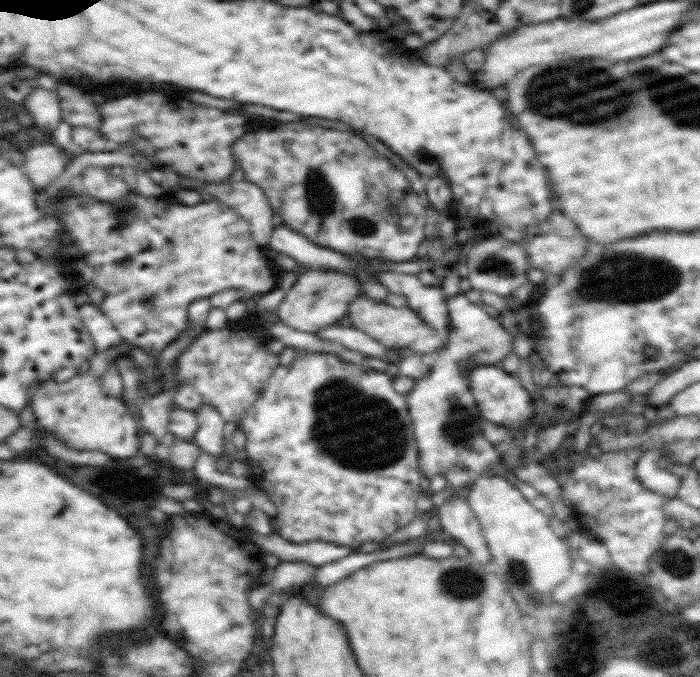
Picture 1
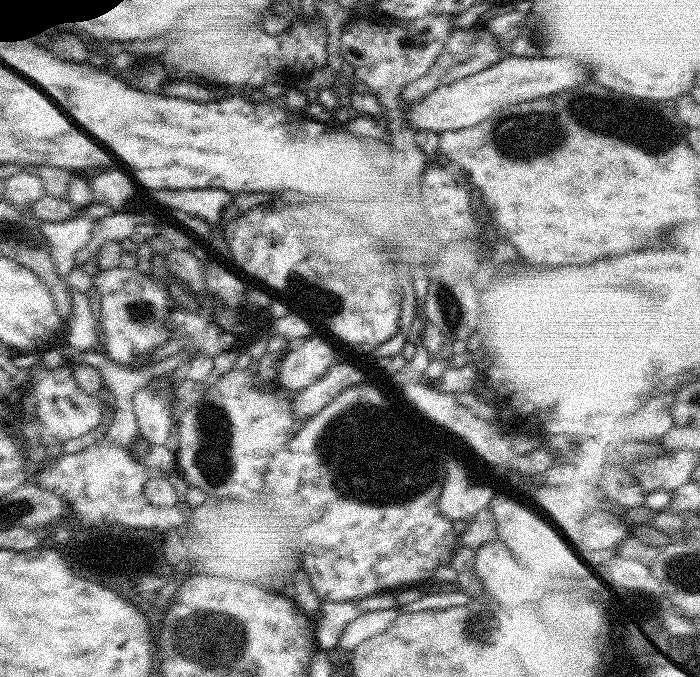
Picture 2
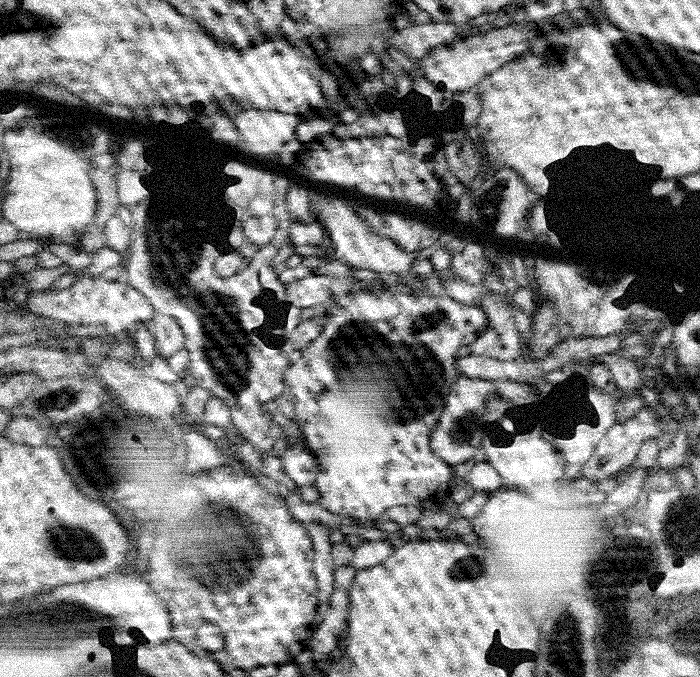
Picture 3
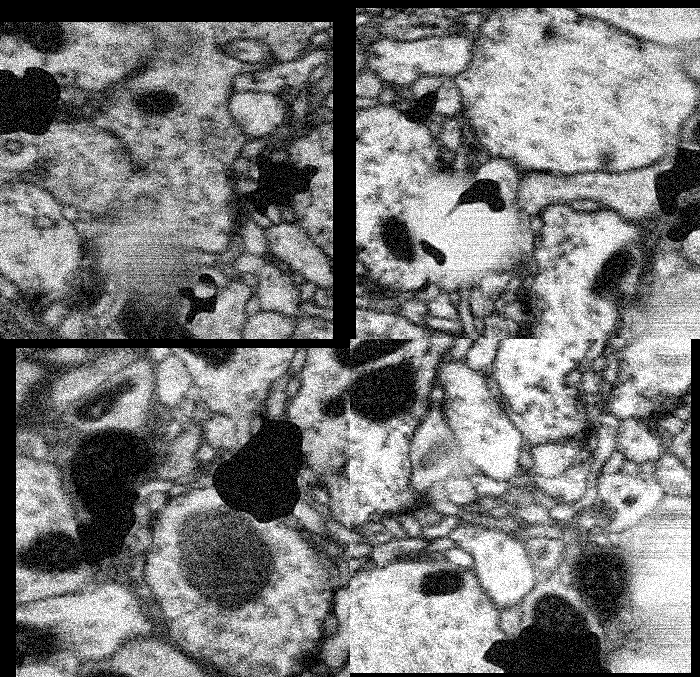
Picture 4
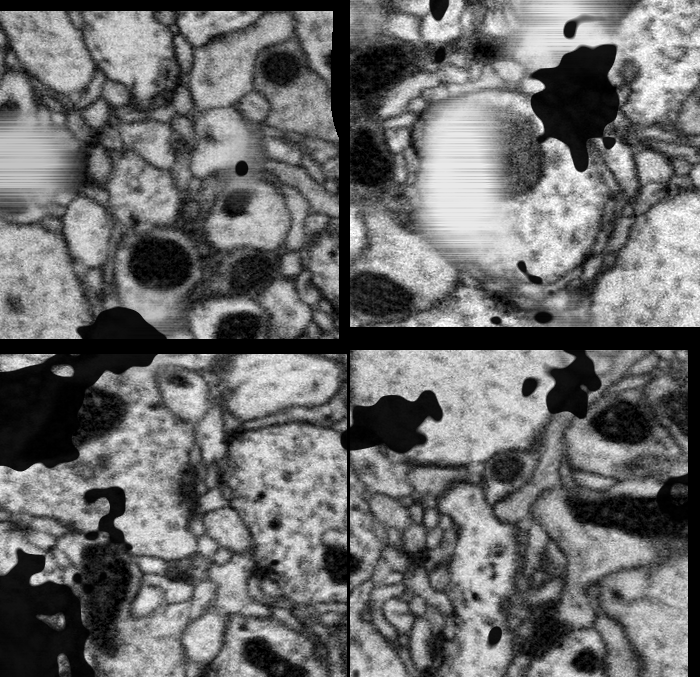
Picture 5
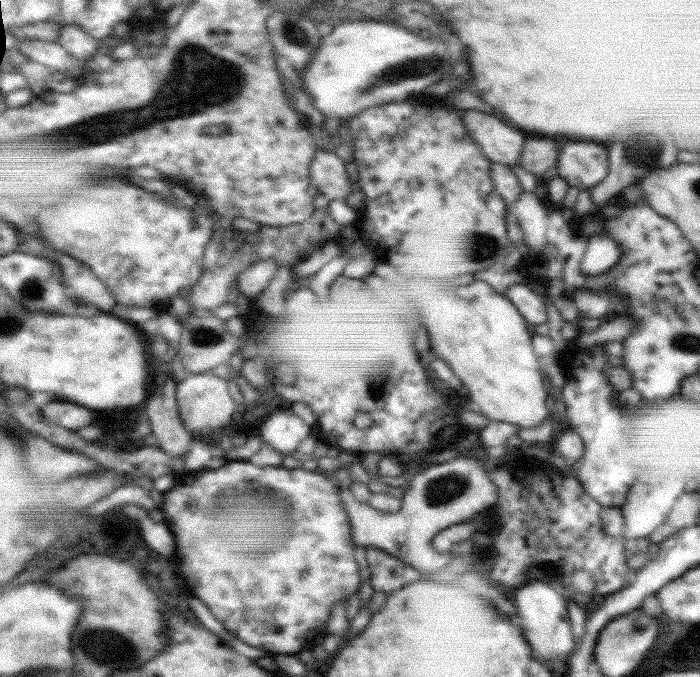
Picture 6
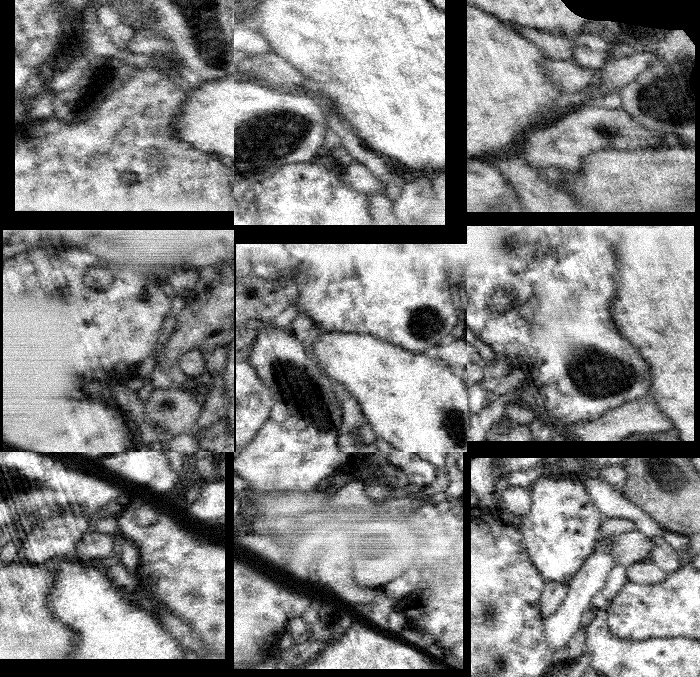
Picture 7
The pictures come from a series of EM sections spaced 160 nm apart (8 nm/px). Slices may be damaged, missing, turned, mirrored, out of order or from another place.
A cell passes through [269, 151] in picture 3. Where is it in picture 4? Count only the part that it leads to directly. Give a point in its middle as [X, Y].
[260, 114]

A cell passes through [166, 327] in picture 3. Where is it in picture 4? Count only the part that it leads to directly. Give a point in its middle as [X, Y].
[173, 379]

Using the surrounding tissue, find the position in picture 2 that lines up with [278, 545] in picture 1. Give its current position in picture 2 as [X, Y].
[317, 602]

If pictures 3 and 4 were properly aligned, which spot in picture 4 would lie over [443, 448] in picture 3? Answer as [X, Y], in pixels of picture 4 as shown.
[431, 457]

